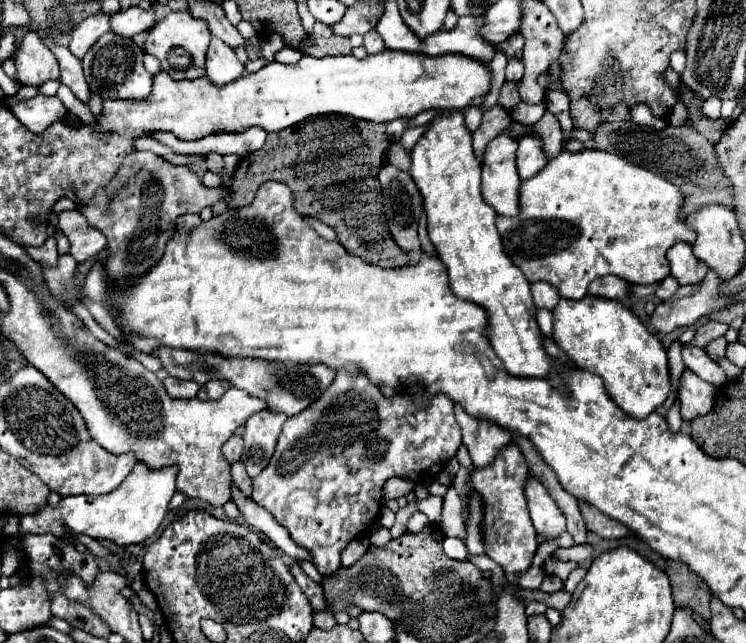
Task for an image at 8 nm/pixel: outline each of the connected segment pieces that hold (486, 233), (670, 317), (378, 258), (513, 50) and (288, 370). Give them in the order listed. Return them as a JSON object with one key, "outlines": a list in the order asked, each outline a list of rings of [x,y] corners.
{"outlines":[[[[455,111],[451,115],[439,115],[433,119],[433,125],[427,133],[417,141],[411,151],[411,177],[417,183],[419,191],[425,199],[425,213],[427,213],[427,231],[431,243],[437,249],[439,259],[449,269],[449,283],[453,293],[459,299],[467,299],[477,303],[487,311],[487,337],[491,337],[491,347],[505,363],[507,373],[515,377],[535,377],[541,379],[551,375],[553,357],[549,357],[543,349],[543,333],[535,319],[535,303],[529,291],[529,281],[513,265],[511,257],[503,251],[503,241],[495,225],[495,209],[489,207],[481,197],[481,163],[477,161],[473,147],[471,147],[471,133],[463,123],[463,113]]],[[[709,271],[703,283],[679,287],[671,299],[655,307],[649,325],[657,333],[671,333],[675,327],[687,327],[697,323],[701,317],[715,309],[729,307],[727,297],[719,295],[717,287],[721,283],[723,281],[715,275],[715,271]]],[[[325,117],[323,121],[305,121],[301,125],[291,127],[289,131],[281,133],[269,133],[263,149],[247,155],[249,167],[241,173],[237,171],[233,175],[231,185],[227,187],[231,191],[231,203],[229,207],[245,207],[253,201],[255,191],[265,181],[283,181],[287,183],[295,193],[295,209],[305,215],[323,221],[325,225],[333,227],[337,231],[339,243],[351,253],[361,257],[367,263],[381,265],[381,267],[403,267],[407,263],[407,255],[397,247],[393,237],[387,231],[387,223],[383,223],[383,211],[381,211],[381,187],[377,181],[377,173],[385,161],[389,139],[385,135],[385,123],[369,123],[353,117]]],[[[519,33],[511,35],[511,39],[507,39],[507,41],[503,41],[501,45],[497,45],[495,51],[505,53],[507,59],[521,59],[521,51],[523,51],[523,35],[519,35]]],[[[125,335],[125,341],[129,341],[137,351],[157,357],[163,363],[163,369],[177,379],[189,379],[199,385],[205,385],[207,381],[213,379],[227,379],[233,387],[239,387],[249,395],[263,399],[267,403],[267,409],[285,415],[301,413],[315,399],[319,399],[321,393],[335,379],[335,371],[331,371],[329,367],[321,367],[321,363],[303,365],[303,363],[263,363],[263,359],[223,359],[223,355],[195,355],[193,351],[175,351],[171,347],[155,343],[155,339],[131,339],[131,335]]]]}

